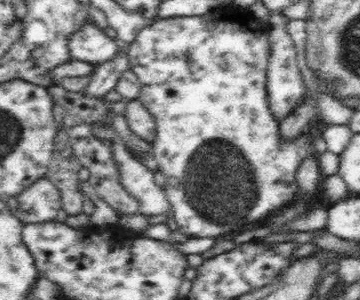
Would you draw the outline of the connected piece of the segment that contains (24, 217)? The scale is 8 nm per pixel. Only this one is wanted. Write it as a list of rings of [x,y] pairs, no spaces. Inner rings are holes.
[[[45,176],[36,180],[18,194],[17,217],[23,224],[55,221],[57,212],[62,208],[60,190]]]

